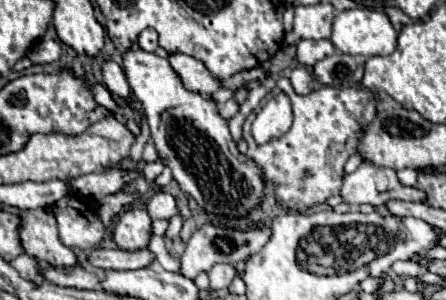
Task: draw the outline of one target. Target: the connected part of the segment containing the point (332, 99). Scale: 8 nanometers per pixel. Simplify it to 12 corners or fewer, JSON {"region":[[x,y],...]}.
{"region":[[363,86],[287,96],[295,116],[243,140],[285,210],[341,192],[345,162],[377,116]]}

